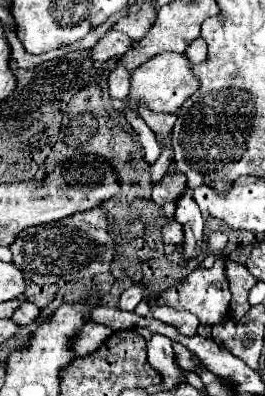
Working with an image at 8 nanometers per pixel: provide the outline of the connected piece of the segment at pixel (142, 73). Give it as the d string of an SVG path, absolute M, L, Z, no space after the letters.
M162 52L162 56L150 58L146 64L140 64L132 72L130 78L130 100L134 100L138 106L146 106L152 112L176 112L182 102L198 90L200 82L192 74L192 64L186 60L184 54L176 52Z

